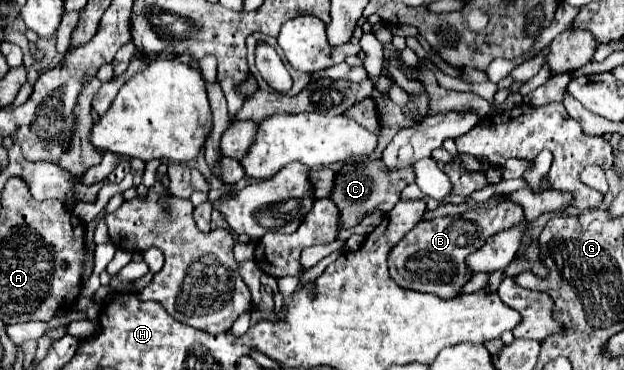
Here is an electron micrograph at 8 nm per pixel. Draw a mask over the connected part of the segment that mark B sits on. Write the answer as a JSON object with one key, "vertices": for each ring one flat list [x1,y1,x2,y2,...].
{"vertices":[[500,203,498,207,492,207,488,211,466,211,460,215,420,221,388,253,390,279,404,289,452,299,460,293,462,285,470,279,470,277,464,277,466,257,478,251,488,237,504,229,518,227,520,223,524,223,524,213,518,203]]}

